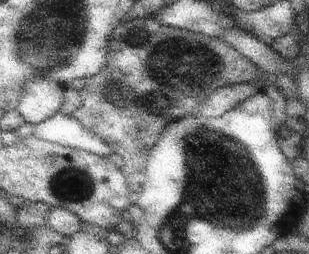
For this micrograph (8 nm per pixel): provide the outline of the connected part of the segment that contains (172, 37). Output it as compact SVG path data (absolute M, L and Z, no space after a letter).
M154 16L141 17L138 19L131 19L130 21L122 20L116 29L112 32L110 36L109 43L109 56L108 63L106 67L96 75L86 79L86 83L83 89L80 90L81 96L83 97L83 103L80 107L73 113L73 116L80 121L80 123L92 133L99 135L106 143L110 144L113 148L114 154L117 153L123 159L123 166L121 170L127 179L129 185L129 198L133 204L137 204L142 185L144 185L145 180L145 169L147 161L149 160L150 152L152 148L160 141L162 133L164 133L166 126L171 121L179 120L180 117L184 117L188 114L196 114L200 105L203 101L208 99L208 96L219 87L224 84L249 84L259 79L260 68L254 65L247 57L243 57L239 51L232 47L230 44L226 44L222 38L215 38L214 36L207 36L204 34L199 34L198 32L191 32L190 30L175 28L165 23L162 23L159 19Z

